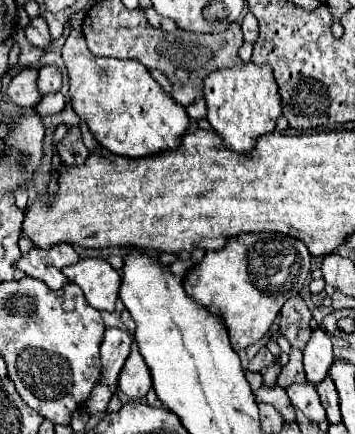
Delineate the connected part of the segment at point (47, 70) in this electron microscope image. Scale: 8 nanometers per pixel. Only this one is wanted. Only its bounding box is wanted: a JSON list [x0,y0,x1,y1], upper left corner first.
[39,65,61,95]

